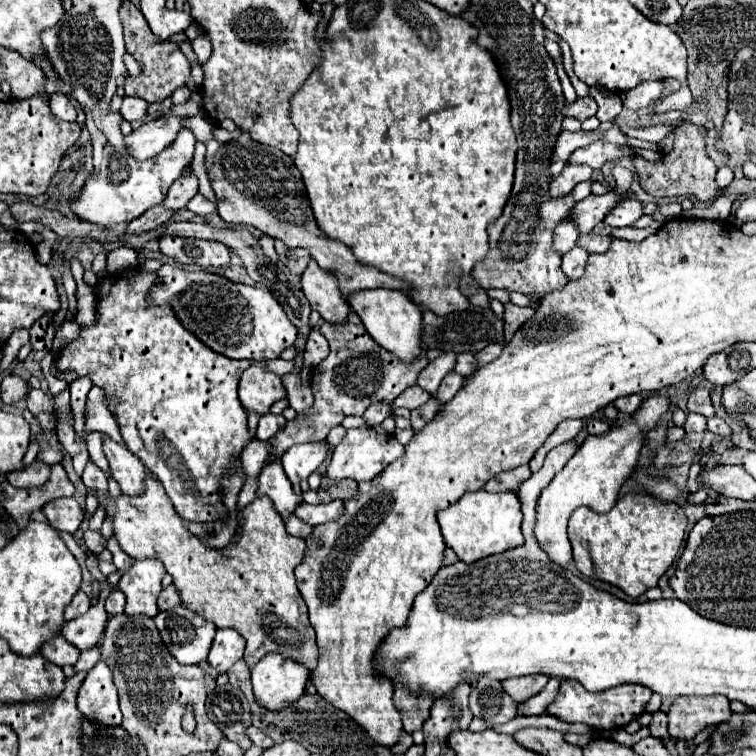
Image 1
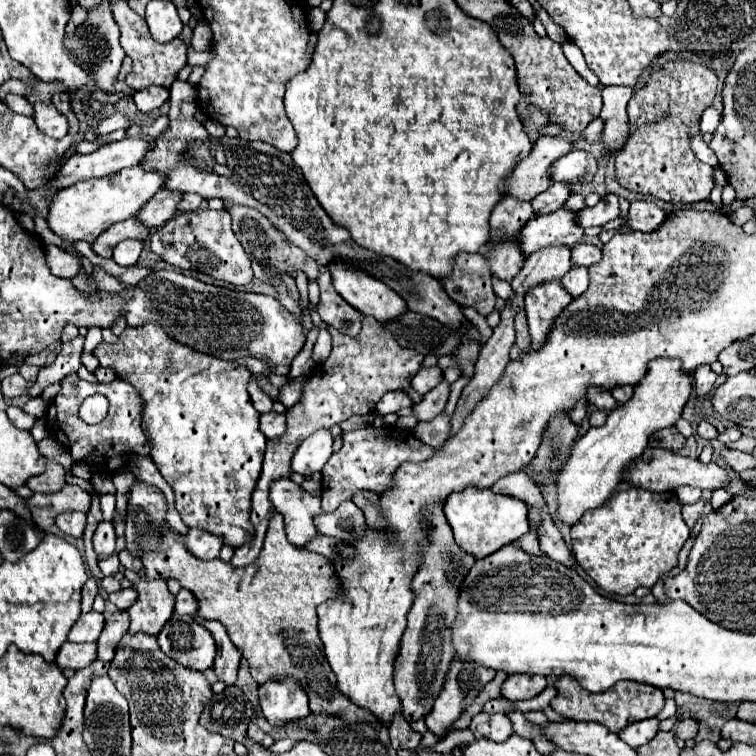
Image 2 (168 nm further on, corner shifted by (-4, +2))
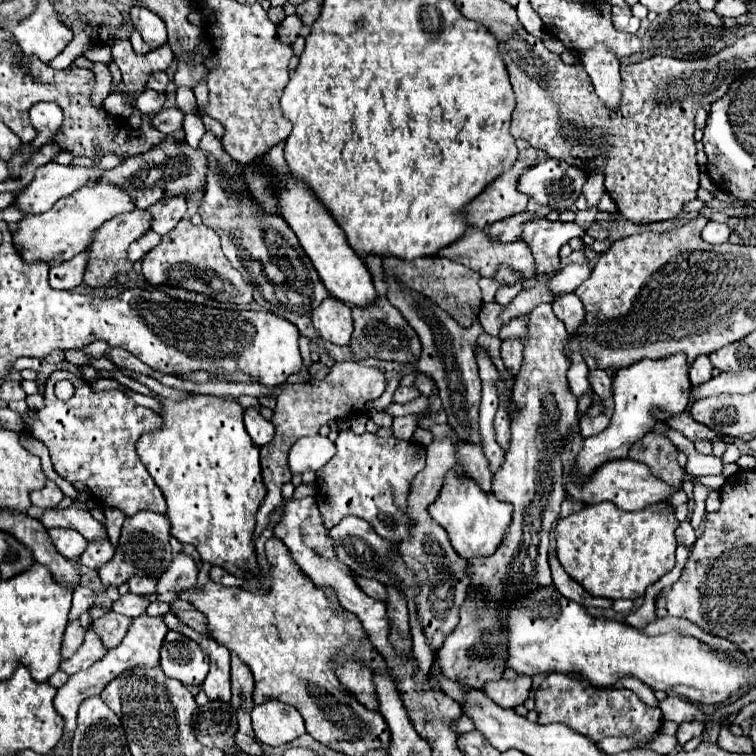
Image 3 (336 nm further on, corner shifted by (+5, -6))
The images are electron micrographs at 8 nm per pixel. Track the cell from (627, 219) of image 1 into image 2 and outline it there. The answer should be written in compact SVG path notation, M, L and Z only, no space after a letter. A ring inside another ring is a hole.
M606 193L598 205L584 207L576 213L576 223L580 227L592 227L592 225L604 225L620 215L618 197L614 193Z

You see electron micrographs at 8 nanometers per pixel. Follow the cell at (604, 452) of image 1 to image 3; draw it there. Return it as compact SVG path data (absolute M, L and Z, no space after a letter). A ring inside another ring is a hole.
M671 355L665 359L643 359L639 363L633 363L631 367L619 371L613 379L613 401L615 401L615 411L611 415L611 423L607 429L603 429L599 435L583 439L581 451L573 463L573 469L569 473L571 483L579 485L589 479L603 463L615 461L615 459L625 459L629 453L629 447L643 439L649 431L655 429L661 421L657 419L657 413L665 413L669 417L675 417L685 411L689 403L689 365L685 355Z

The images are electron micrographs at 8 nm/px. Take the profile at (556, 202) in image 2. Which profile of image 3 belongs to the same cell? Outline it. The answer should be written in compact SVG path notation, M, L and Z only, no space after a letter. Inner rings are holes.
M521 211L521 213L517 213L517 215L511 215L511 217L507 217L507 219L501 219L501 221L493 223L493 225L487 229L487 233L489 233L491 237L503 241L503 243L515 241L515 239L519 239L519 235L521 235L521 231L523 231L523 225L529 223L529 221L535 219L535 217L539 217L539 215L537 215L537 213L529 213L529 211Z

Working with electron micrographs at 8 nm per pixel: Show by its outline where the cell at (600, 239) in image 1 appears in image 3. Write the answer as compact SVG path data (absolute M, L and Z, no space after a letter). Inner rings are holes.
M567 263L559 273L555 273L549 281L549 289L555 295L571 293L577 289L587 277L591 275L591 265L589 263Z

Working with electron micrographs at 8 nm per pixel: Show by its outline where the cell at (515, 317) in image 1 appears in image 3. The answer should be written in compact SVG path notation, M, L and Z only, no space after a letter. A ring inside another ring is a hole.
M517 337L505 339L501 343L501 357L503 357L509 373L517 375L517 371L521 367L521 361L523 361L523 343Z

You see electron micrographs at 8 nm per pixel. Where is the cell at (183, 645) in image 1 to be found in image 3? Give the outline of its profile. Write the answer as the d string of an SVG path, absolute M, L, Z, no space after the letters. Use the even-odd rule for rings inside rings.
M171 633L171 635L175 635L175 641L163 641L163 647L161 647L161 669L171 679L179 679L185 685L201 685L209 671L207 653L193 639L187 639L179 633Z

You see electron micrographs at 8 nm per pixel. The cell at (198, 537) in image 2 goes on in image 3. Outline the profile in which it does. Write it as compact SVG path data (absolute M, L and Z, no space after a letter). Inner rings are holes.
M177 553L157 583L159 601L173 603L177 599L177 591L185 591L197 583L197 573L197 561L187 553Z

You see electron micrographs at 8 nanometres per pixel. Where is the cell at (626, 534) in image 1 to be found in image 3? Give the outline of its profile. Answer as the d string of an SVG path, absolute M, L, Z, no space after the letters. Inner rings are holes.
M611 501L595 503L595 505L585 505L581 511L571 513L569 517L561 519L555 529L557 537L557 557L563 565L563 569L589 591L593 597L605 597L605 599L637 599L643 597L645 589L653 583L657 583L667 571L673 569L675 565L675 529L679 521L675 519L673 507L663 501L649 505L647 509L641 511L623 511Z

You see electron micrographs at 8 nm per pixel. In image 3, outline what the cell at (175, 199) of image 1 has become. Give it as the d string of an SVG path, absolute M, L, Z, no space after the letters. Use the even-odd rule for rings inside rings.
M135 209L131 213L123 213L123 215L117 215L115 219L109 219L93 237L93 245L89 247L89 263L87 263L83 283L89 287L103 287L117 273L127 273L131 269L131 261L127 259L125 251L133 241L137 241L151 229L151 219L153 217L147 209Z

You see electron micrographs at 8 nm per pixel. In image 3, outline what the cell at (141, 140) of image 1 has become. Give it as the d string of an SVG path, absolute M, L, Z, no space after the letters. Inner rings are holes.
M47 163L39 167L35 179L27 189L15 199L19 209L25 213L45 213L61 197L75 193L85 185L95 185L103 177L105 169L101 167L77 167L77 165L57 165Z

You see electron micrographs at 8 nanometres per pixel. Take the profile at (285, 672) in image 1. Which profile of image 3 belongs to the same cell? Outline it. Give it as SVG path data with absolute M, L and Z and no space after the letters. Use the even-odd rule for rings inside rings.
M275 699L255 705L251 717L257 741L267 743L271 747L285 745L305 733L305 721L299 711Z

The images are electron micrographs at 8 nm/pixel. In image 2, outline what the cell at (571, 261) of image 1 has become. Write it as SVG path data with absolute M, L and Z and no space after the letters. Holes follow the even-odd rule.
M574 267L568 275L564 275L562 287L564 287L572 297L580 297L580 295L588 289L588 269Z

